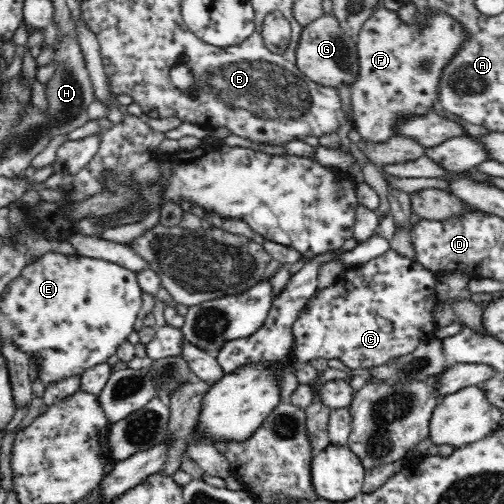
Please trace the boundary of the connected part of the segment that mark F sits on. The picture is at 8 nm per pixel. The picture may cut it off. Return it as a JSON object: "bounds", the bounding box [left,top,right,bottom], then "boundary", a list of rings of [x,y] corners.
{"bounds":[351,6,463,145],"boundary":[[[383,6],[374,10],[362,26],[357,39],[359,69],[351,82],[351,108],[354,128],[360,133],[364,143],[378,145],[386,143],[394,136],[394,126],[404,116],[422,116],[432,112],[434,94],[437,97],[438,81],[442,67],[453,57],[454,51],[463,41],[461,26],[450,16],[436,14],[430,18],[428,26],[414,24],[406,27],[398,19],[395,11]]]}

